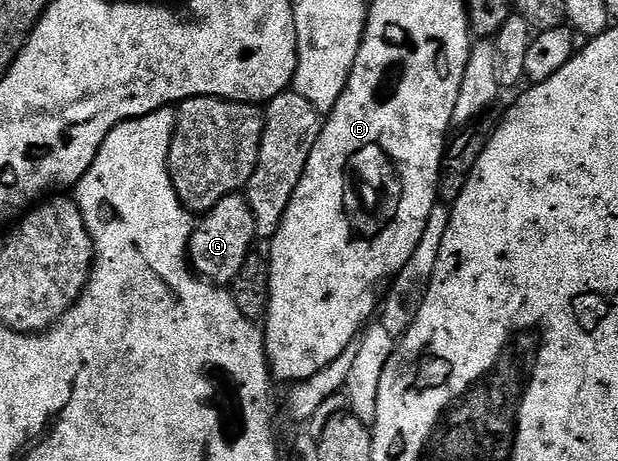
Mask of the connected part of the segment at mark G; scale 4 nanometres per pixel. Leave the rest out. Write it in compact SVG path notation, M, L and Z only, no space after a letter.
M236 193L217 201L213 209L202 212L195 224L195 231L191 234L187 253L195 274L208 283L229 285L237 277L241 265L245 265L245 261L253 253L254 247L251 246L254 243L257 243L257 236L251 203L246 194Z

